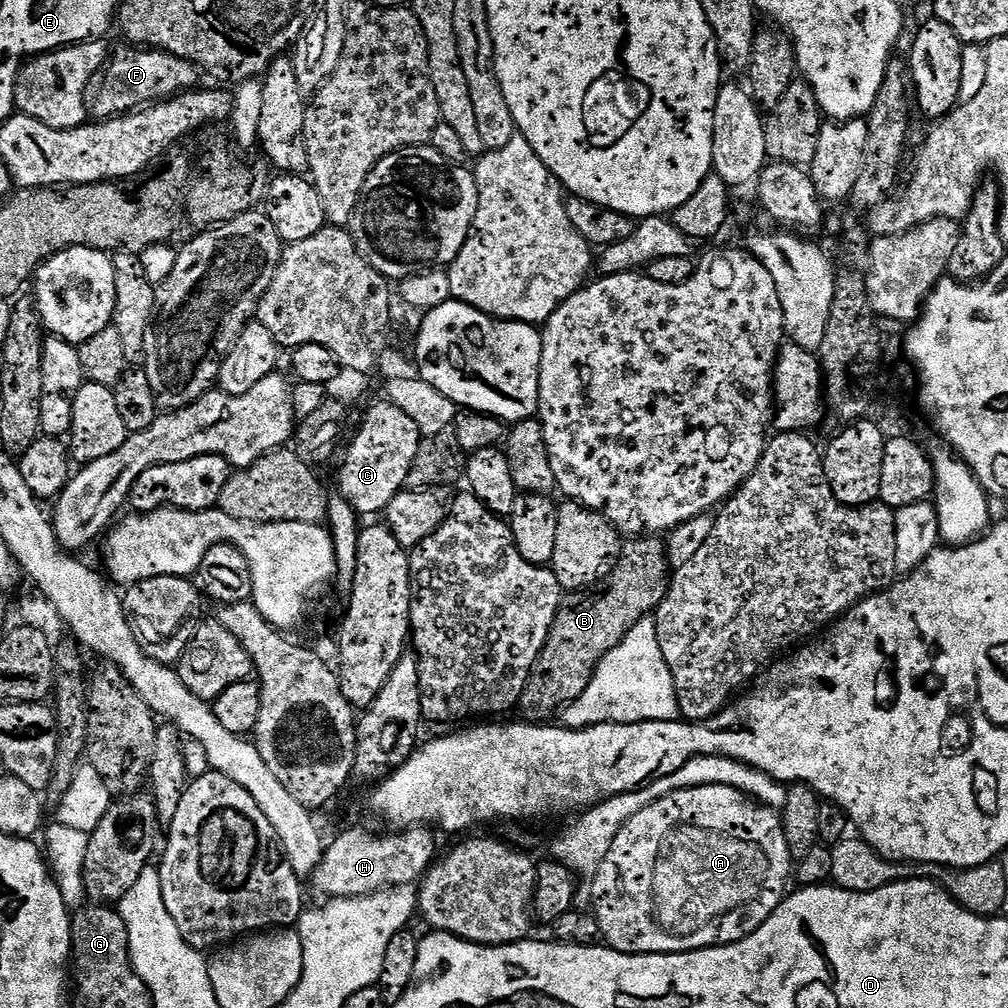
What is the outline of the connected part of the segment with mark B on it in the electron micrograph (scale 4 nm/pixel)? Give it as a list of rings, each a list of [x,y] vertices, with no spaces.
[[[649,534],[639,538],[632,538],[623,545],[620,561],[610,570],[608,576],[604,576],[597,584],[585,588],[579,592],[568,592],[560,601],[560,609],[550,626],[550,634],[534,662],[532,672],[528,675],[528,681],[524,683],[524,689],[520,695],[518,705],[519,719],[534,724],[544,724],[556,708],[563,710],[578,699],[586,690],[597,665],[614,646],[622,642],[622,638],[630,629],[642,619],[651,617],[660,604],[670,579],[670,565],[666,559],[666,544],[663,539]]]

